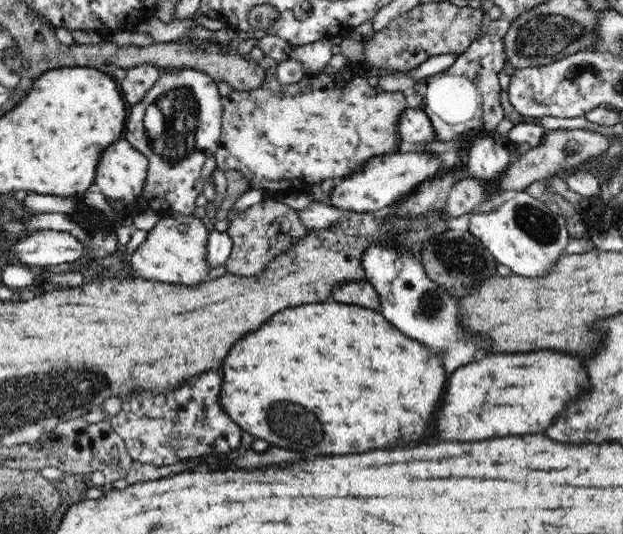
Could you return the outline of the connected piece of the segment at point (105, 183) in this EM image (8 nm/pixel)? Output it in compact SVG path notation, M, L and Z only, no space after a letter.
M118 139L108 145L94 167L94 187L112 199L130 202L142 191L142 179L146 179L148 158L128 143Z

